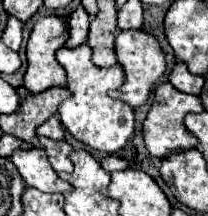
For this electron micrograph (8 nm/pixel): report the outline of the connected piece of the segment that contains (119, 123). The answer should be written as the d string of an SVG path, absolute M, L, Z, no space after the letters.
M81 44L77 48L59 48L55 58L67 72L67 90L71 92L71 96L59 104L59 120L63 128L75 140L93 150L101 150L107 154L115 154L117 150L121 150L127 138L133 134L135 118L129 104L113 100L107 94L109 90L117 90L125 80L119 64L111 68L95 68L91 64L91 48L87 48L87 44Z

